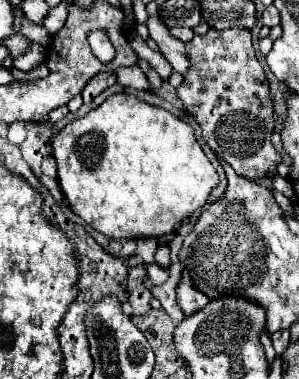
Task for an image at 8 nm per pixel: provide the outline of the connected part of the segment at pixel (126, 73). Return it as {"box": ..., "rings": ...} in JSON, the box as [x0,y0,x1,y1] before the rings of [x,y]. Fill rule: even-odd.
{"box":[116,66,150,90],"rings":[[[140,66],[120,68],[120,70],[116,70],[116,76],[118,76],[118,84],[122,84],[122,86],[136,88],[136,90],[150,90],[146,74],[140,70]]]}

